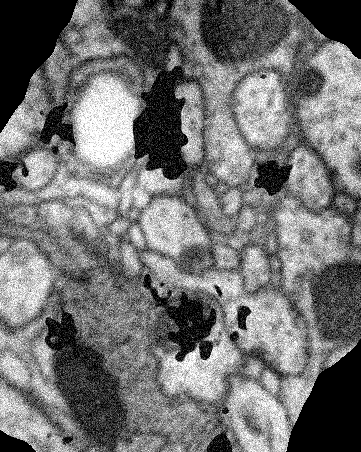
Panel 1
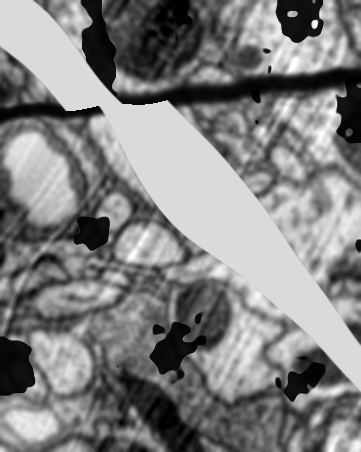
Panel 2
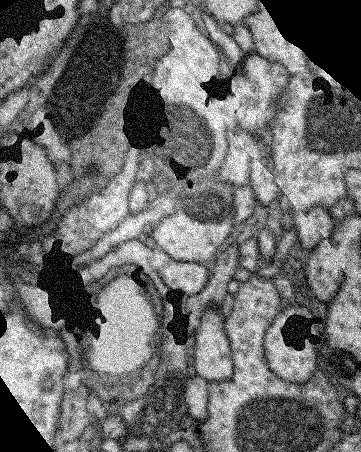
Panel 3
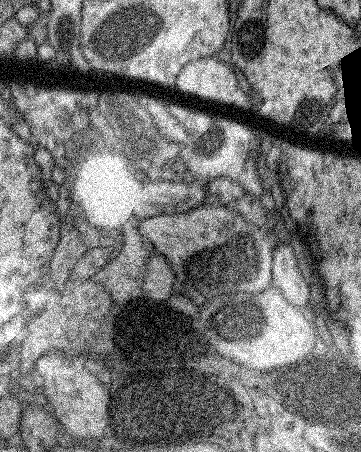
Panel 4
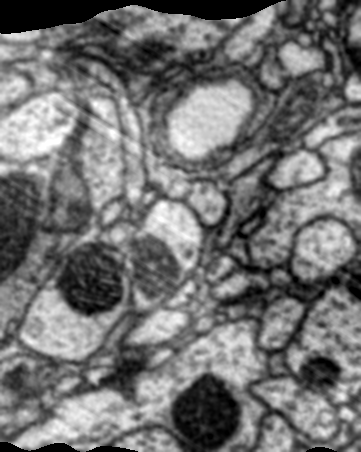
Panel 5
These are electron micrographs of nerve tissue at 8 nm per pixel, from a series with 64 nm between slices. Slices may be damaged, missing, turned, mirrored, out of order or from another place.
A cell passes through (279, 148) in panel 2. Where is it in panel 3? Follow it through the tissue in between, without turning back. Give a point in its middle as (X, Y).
(266, 181)

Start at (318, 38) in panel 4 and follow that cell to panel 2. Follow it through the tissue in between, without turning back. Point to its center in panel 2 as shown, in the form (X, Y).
(293, 49)

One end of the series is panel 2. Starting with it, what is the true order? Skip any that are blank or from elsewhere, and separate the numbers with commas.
2, 1, 3, 5, 4

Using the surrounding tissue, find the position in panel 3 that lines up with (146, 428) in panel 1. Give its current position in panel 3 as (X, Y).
(134, 27)

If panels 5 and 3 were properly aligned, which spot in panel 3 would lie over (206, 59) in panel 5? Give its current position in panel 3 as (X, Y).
(70, 354)

